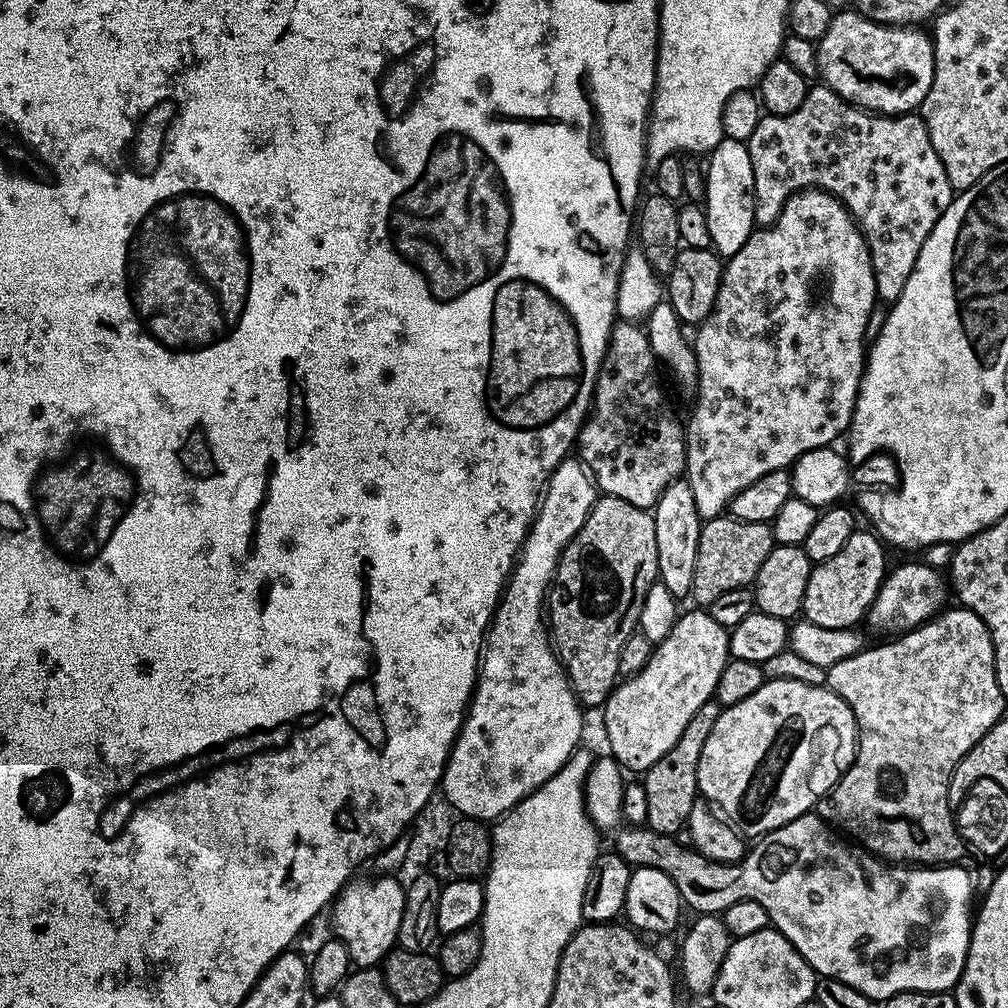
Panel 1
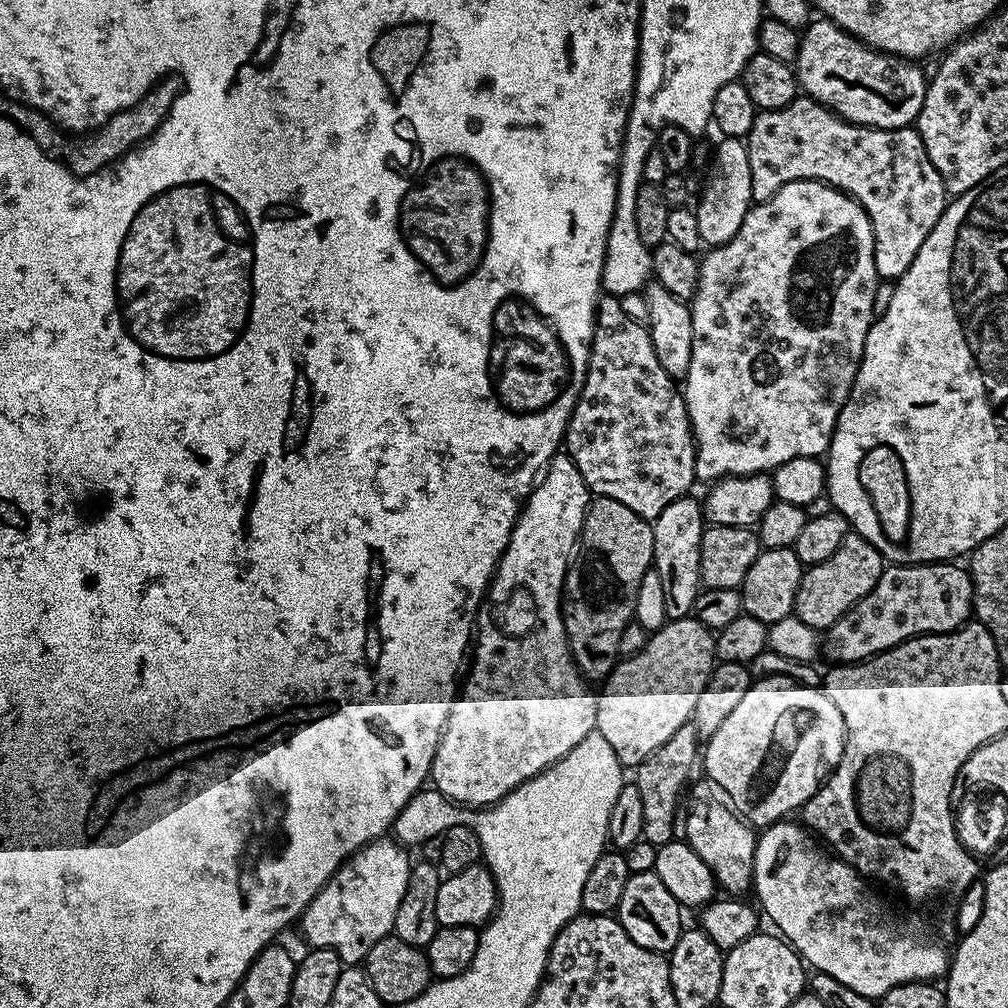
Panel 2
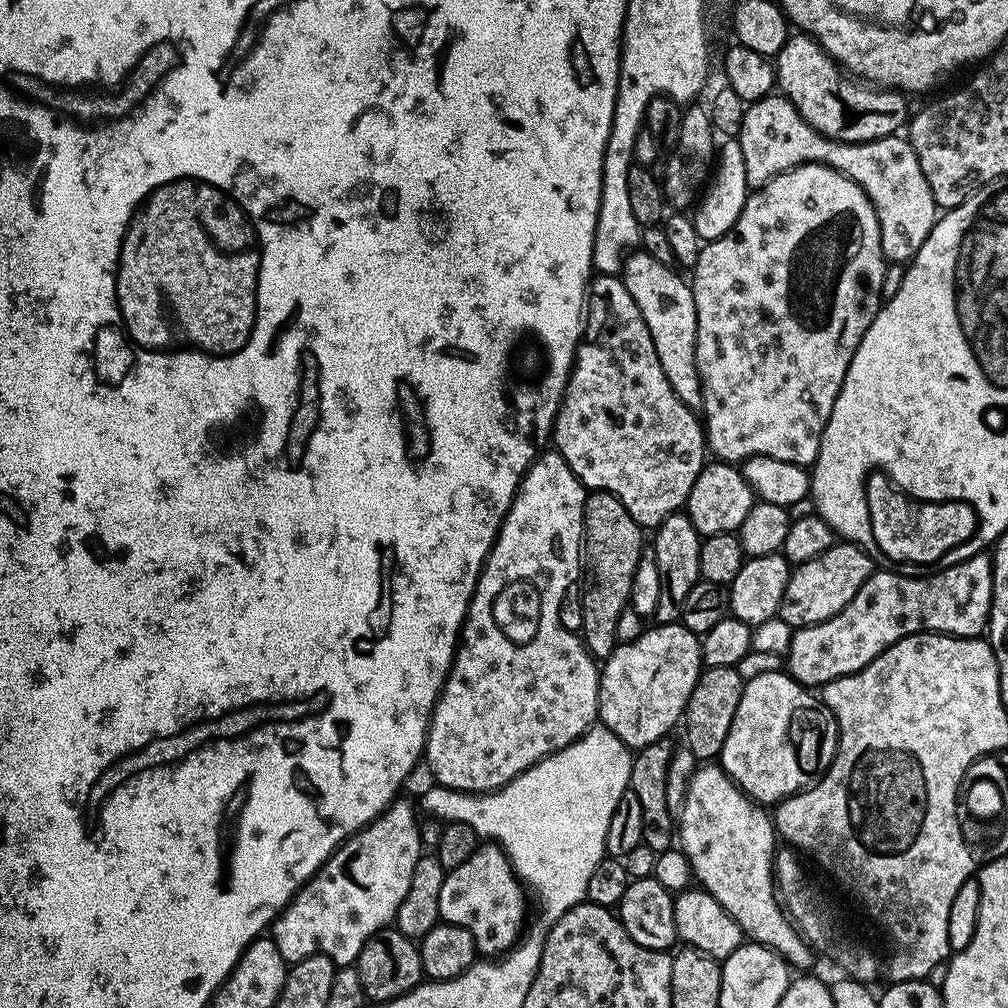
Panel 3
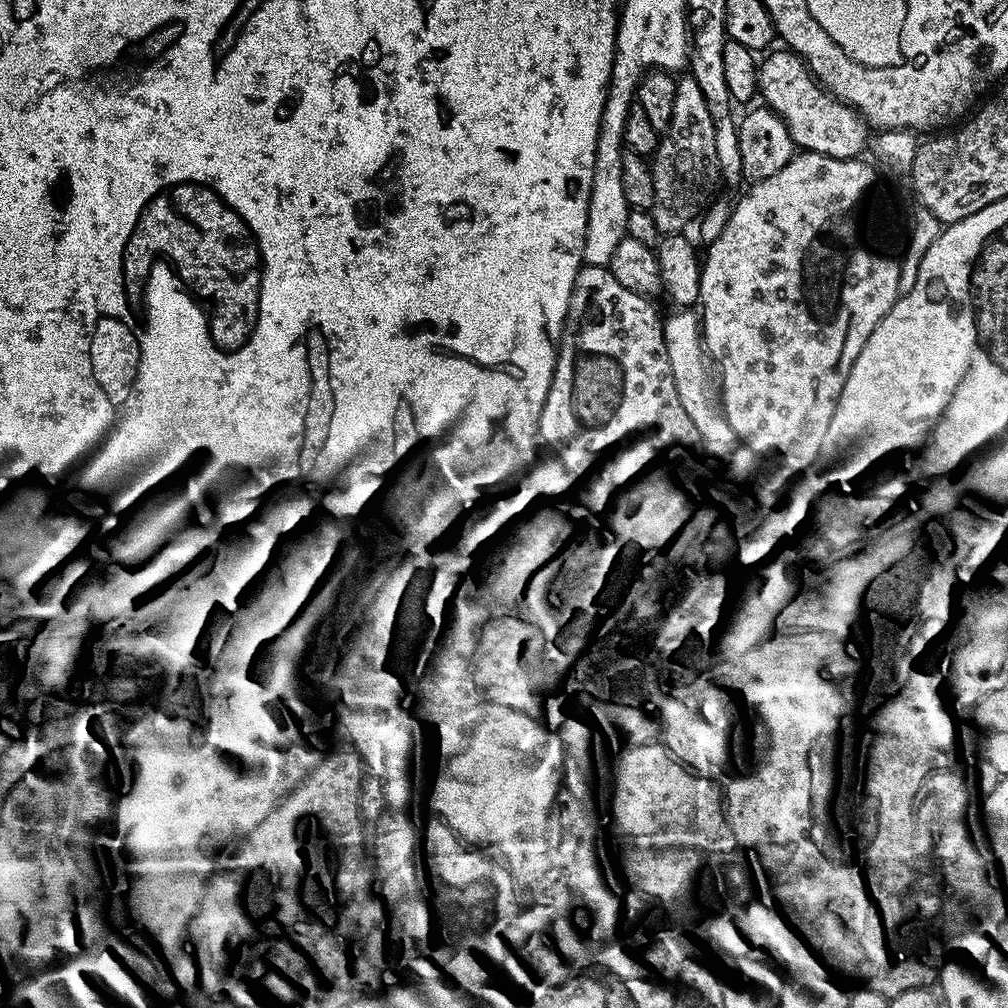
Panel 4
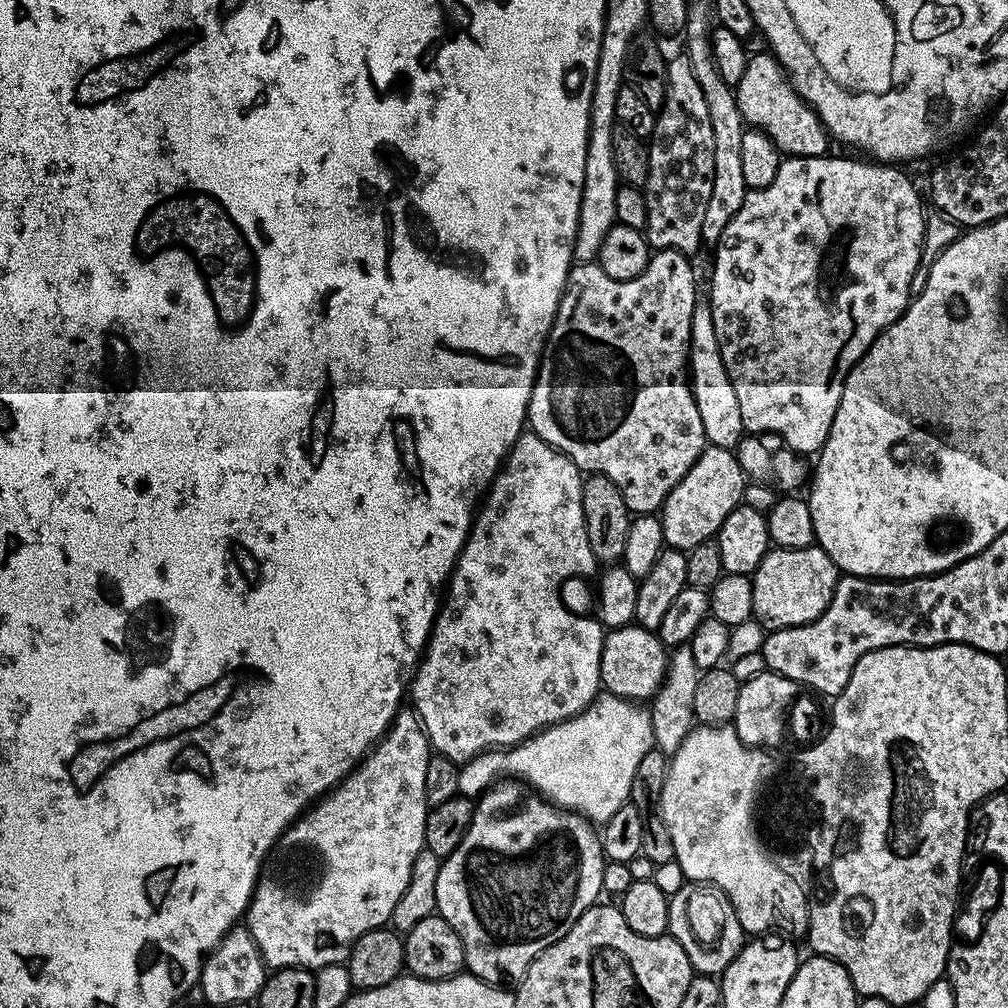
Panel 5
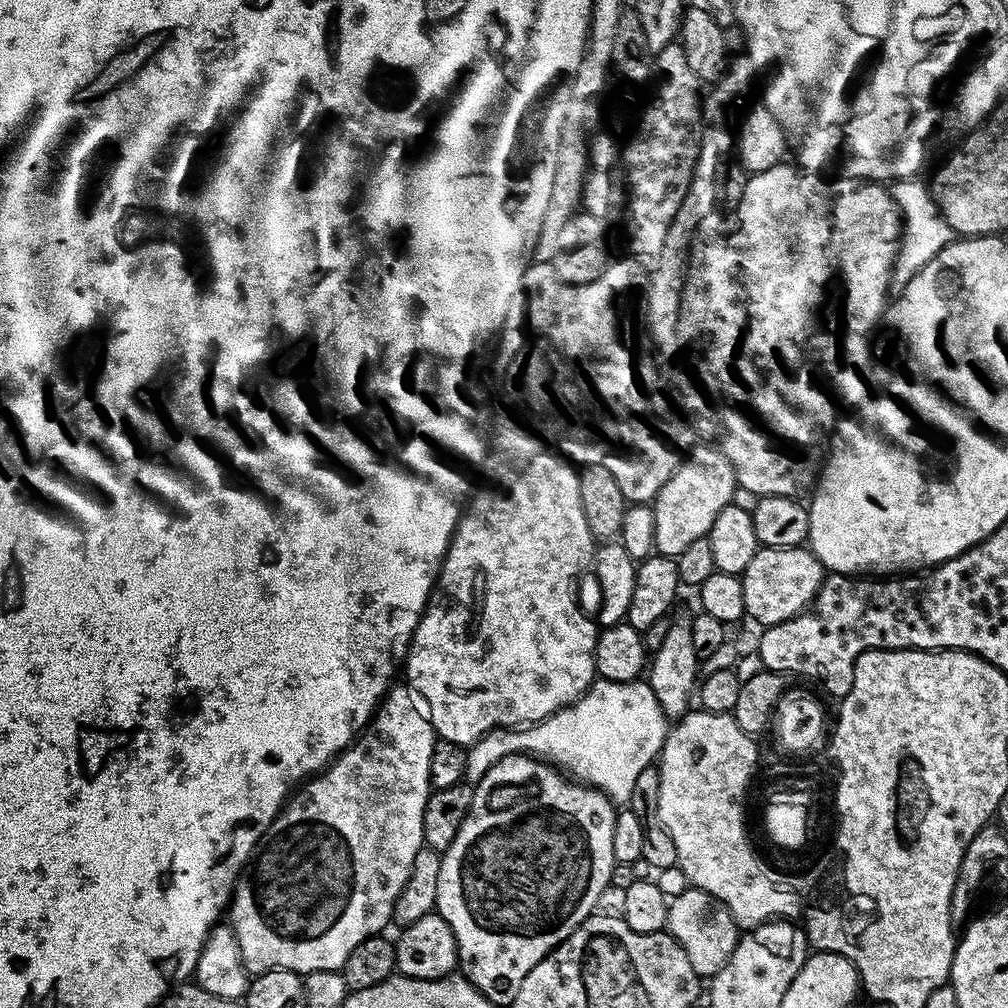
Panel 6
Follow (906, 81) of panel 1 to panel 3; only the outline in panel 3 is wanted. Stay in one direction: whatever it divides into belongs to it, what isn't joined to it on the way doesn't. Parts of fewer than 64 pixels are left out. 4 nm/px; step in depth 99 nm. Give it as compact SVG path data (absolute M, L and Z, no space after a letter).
M807 34L789 35L786 46L782 46L774 63L776 83L782 95L815 132L821 132L832 140L847 144L877 140L899 133L909 119L910 111L903 91L887 86L869 86L853 78L817 40Z

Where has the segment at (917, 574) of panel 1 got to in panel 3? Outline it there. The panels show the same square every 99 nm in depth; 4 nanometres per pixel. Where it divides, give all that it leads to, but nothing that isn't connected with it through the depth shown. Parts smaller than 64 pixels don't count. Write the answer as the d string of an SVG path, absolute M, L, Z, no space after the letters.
M981 554L971 556L949 568L941 568L930 576L903 576L887 570L873 571L862 590L838 610L826 622L795 629L786 657L786 671L793 680L809 690L819 689L843 676L861 672L874 658L878 658L891 644L916 632L942 632L945 636L976 638L988 627L988 615L992 609L992 558Z

